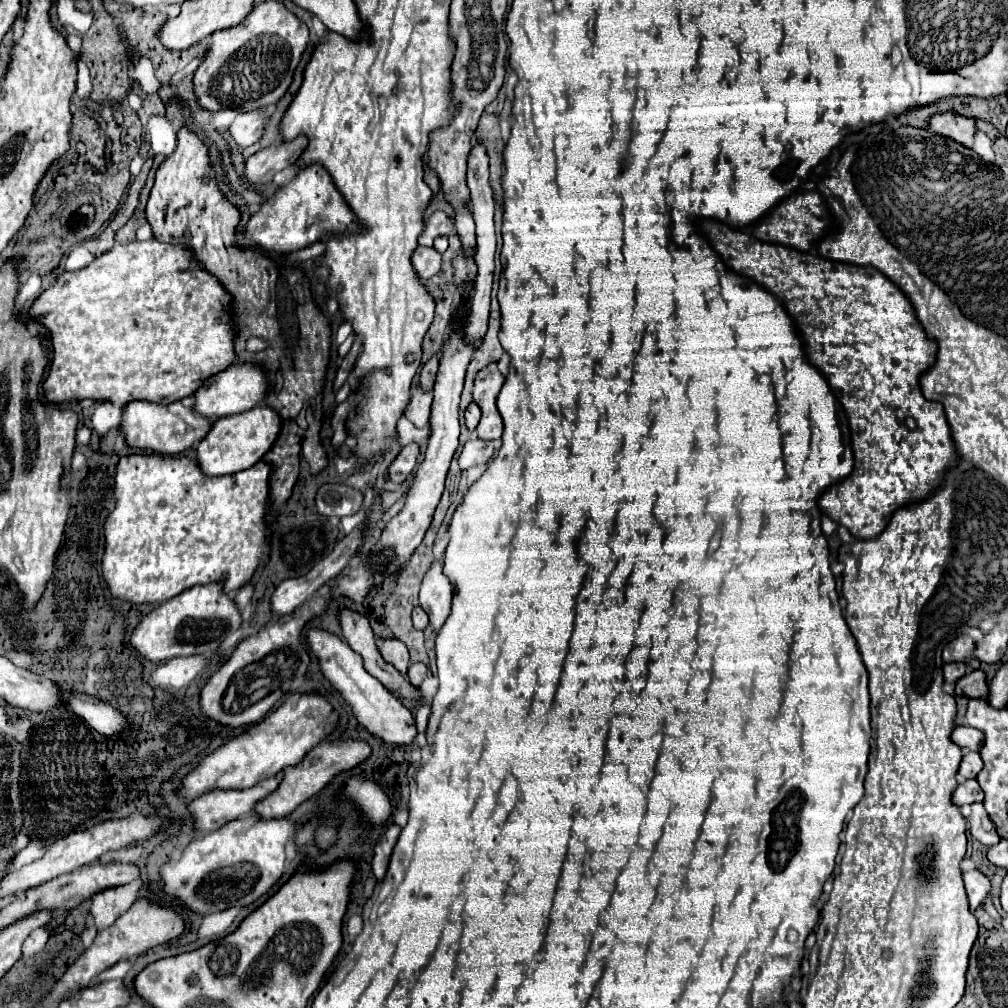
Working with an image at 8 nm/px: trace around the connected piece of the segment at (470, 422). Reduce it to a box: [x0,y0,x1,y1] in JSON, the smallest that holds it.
[464,402,480,430]

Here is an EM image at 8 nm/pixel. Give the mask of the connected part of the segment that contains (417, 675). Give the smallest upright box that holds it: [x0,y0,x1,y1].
[408,664,430,688]

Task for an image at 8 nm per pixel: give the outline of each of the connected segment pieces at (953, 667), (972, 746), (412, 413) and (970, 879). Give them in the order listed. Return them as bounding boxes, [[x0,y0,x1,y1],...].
[[944,662,966,684],[950,726,982,752],[404,384,432,428],[964,868,990,912]]

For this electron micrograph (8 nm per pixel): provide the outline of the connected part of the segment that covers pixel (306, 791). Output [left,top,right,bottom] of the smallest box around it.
[254,740,372,818]

